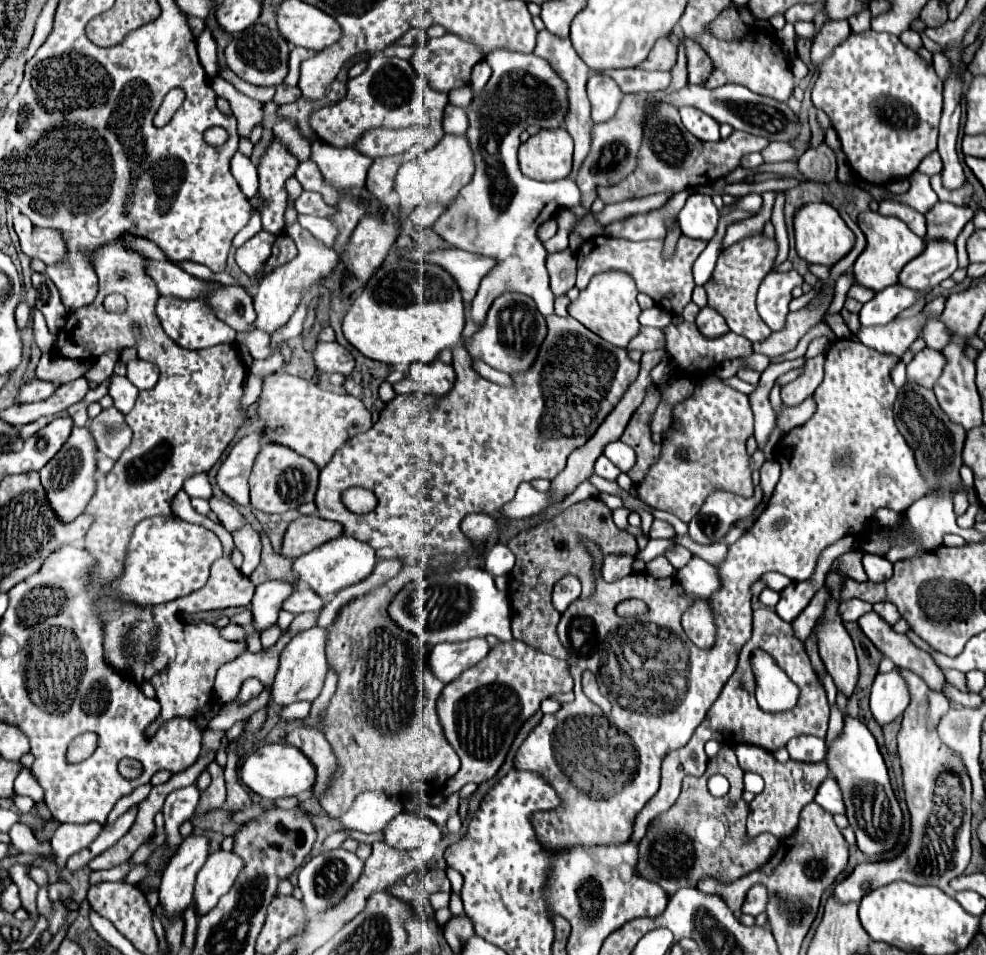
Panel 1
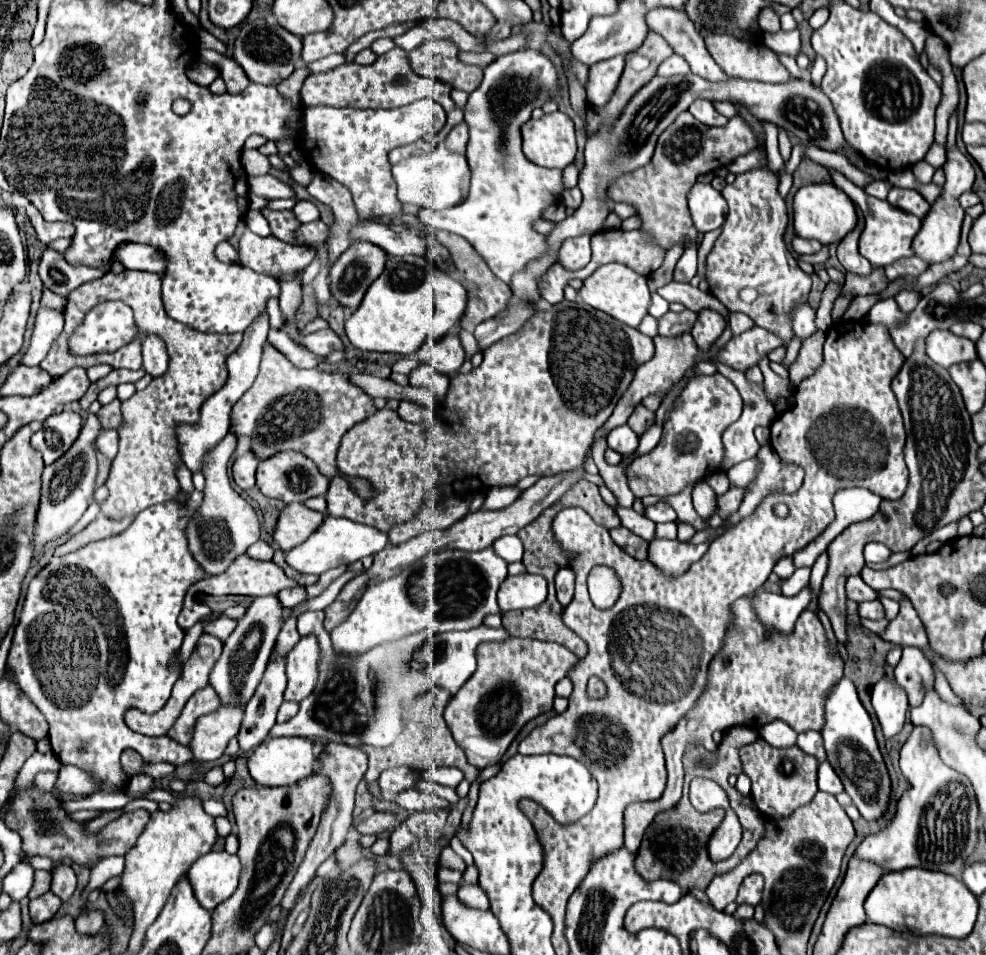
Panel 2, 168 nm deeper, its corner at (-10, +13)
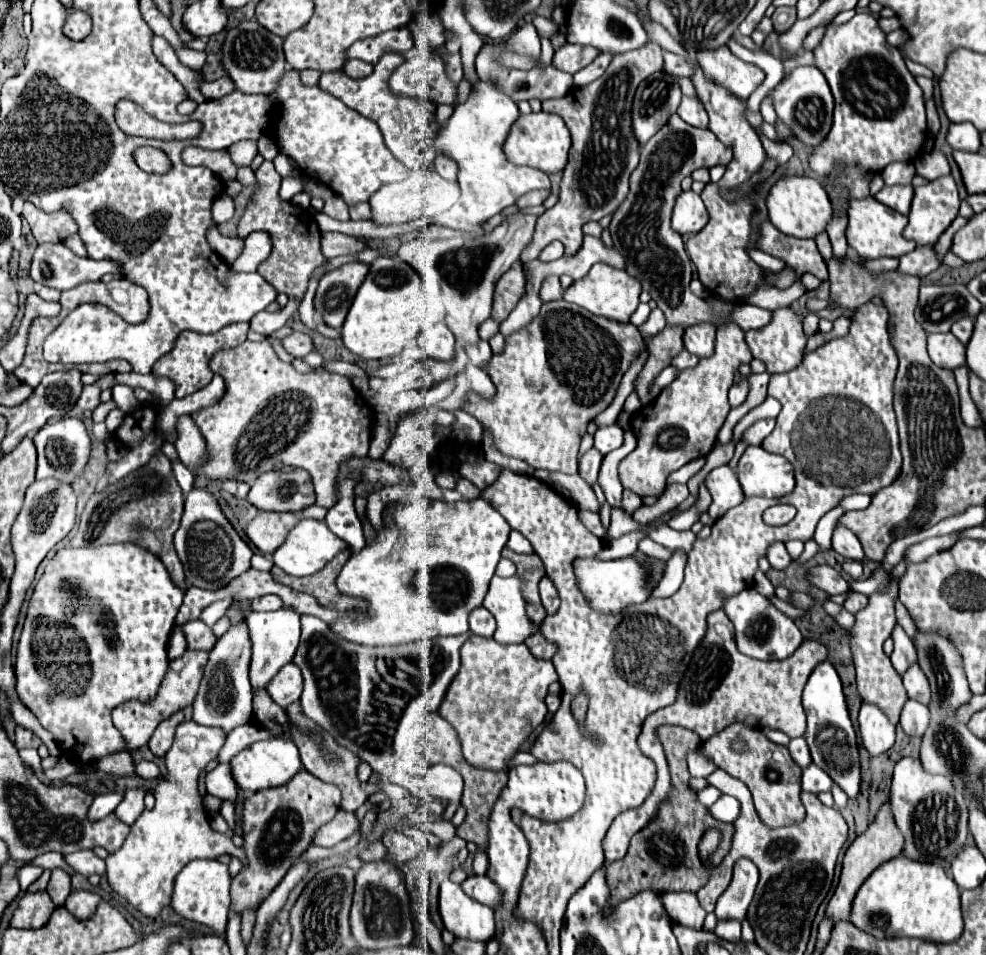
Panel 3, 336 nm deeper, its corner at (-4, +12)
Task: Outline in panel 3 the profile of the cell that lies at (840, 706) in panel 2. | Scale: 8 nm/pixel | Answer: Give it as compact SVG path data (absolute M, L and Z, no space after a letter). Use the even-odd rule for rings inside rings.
M826 661L814 669L810 675L802 705L808 715L808 729L806 729L806 741L812 753L812 761L824 769L832 781L848 795L848 799L858 799L860 787L862 787L862 769L860 769L860 753L858 753L858 737L854 731L854 725L850 721L846 697L842 693L842 681L836 673L836 669Z

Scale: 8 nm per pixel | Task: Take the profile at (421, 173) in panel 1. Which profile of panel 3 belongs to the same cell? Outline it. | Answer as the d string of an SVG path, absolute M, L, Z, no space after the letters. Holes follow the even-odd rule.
M433 165L418 167L418 171L412 171L404 181L386 183L370 197L372 207L372 221L376 223L408 223L421 217L430 218L433 212L438 212L437 206L446 206L446 193L450 192L450 207L460 197L460 185L458 181L446 181L436 172ZM432 212L432 213L431 213ZM429 213L429 214L428 214Z

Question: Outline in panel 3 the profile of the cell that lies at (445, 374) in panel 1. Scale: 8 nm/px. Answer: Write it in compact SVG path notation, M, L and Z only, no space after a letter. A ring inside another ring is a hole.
M438 323L436 327L422 331L418 337L418 345L426 353L426 357L436 361L452 361L456 355L454 333L444 323Z

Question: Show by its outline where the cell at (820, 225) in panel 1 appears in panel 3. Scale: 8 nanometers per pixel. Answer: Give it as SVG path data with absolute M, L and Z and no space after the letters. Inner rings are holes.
M784 177L780 179L766 199L770 221L786 235L814 239L816 235L824 233L828 223L832 221L832 203L828 199L826 189L812 177Z

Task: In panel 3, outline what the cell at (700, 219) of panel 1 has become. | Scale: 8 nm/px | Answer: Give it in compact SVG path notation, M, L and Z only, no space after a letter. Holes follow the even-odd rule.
M694 191L680 193L680 197L676 199L674 215L672 215L672 227L680 235L698 233L708 223L708 219L710 219L708 209L698 193Z

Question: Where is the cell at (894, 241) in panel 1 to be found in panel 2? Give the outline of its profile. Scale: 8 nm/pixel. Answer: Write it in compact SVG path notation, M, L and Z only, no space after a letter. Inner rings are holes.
M830 170L830 174L832 174L832 182L834 182L836 186L840 186L840 188L846 192L846 196L848 196L854 204L860 206L860 210L862 210L862 214L864 214L866 226L864 226L862 236L860 236L860 252L864 254L866 260L870 260L872 266L884 268L884 266L896 262L896 260L902 258L902 256L912 256L912 254L914 254L914 252L912 252L912 238L914 238L914 236L918 234L918 230L920 230L920 224L922 224L920 218L916 218L916 216L912 216L912 214L908 214L908 212L902 212L900 208L894 208L894 206L892 206L890 202L886 202L886 200L878 200L878 198L868 196L862 188L858 188L856 184L852 184L848 178L844 178L844 176L842 176L840 172L836 172L836 170Z

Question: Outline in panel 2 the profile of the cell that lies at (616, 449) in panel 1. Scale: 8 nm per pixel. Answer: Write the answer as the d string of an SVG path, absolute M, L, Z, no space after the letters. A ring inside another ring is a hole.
M626 424L620 428L614 428L608 434L608 446L620 454L630 454L638 448L638 434Z

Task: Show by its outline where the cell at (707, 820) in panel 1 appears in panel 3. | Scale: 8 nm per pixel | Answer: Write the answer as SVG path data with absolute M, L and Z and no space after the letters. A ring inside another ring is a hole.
M670 725L660 727L658 737L664 745L666 759L670 765L672 791L670 791L668 801L662 803L658 817L654 817L654 821L650 821L650 825L646 825L646 829L638 831L632 837L626 857L610 863L606 867L606 875L610 879L610 889L614 893L614 901L628 899L642 889L654 889L656 893L698 891L708 881L708 871L704 869L702 863L698 863L698 853L696 853L696 845L698 845L702 833L708 827L718 827L724 835L718 851L712 855L712 865L720 865L732 845L734 825L714 819L710 809L698 801L698 793L690 789L690 773L688 773L688 767L684 761L684 753L699 748L702 744L700 737L684 727L670 727Z

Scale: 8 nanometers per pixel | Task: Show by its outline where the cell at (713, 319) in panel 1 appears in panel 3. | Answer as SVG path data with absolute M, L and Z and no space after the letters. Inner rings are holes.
M696 323L692 327L686 327L684 347L698 357L710 357L714 353L714 335L716 327L710 323Z

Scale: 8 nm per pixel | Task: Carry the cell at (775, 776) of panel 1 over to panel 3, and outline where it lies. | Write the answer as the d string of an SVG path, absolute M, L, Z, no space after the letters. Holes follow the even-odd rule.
M734 723L734 725L726 727L722 733L704 741L700 749L720 769L724 769L728 775L732 775L748 785L756 811L768 827L782 827L782 825L790 825L794 821L802 821L802 817L804 817L804 805L800 799L802 767L790 757L786 747L768 741L762 735L762 731L758 731L758 729L750 729L748 725ZM734 741L742 741L746 745L746 749L736 751L732 747Z

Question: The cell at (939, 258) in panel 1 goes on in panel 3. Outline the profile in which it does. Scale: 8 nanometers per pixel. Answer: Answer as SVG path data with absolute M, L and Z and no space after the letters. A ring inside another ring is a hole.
M952 175L938 177L930 181L926 187L916 187L914 199L912 199L912 211L908 215L908 225L904 229L904 237L910 241L916 241L918 245L934 245L938 237L948 229L948 225L958 215L958 207L960 207L960 197L958 197L956 181Z

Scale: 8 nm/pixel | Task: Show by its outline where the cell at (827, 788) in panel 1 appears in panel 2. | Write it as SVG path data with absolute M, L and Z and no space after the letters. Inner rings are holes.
M826 760L820 762L820 766L818 766L818 790L828 792L828 794L838 794L844 790L840 778L836 776L836 772L832 770L832 766Z

